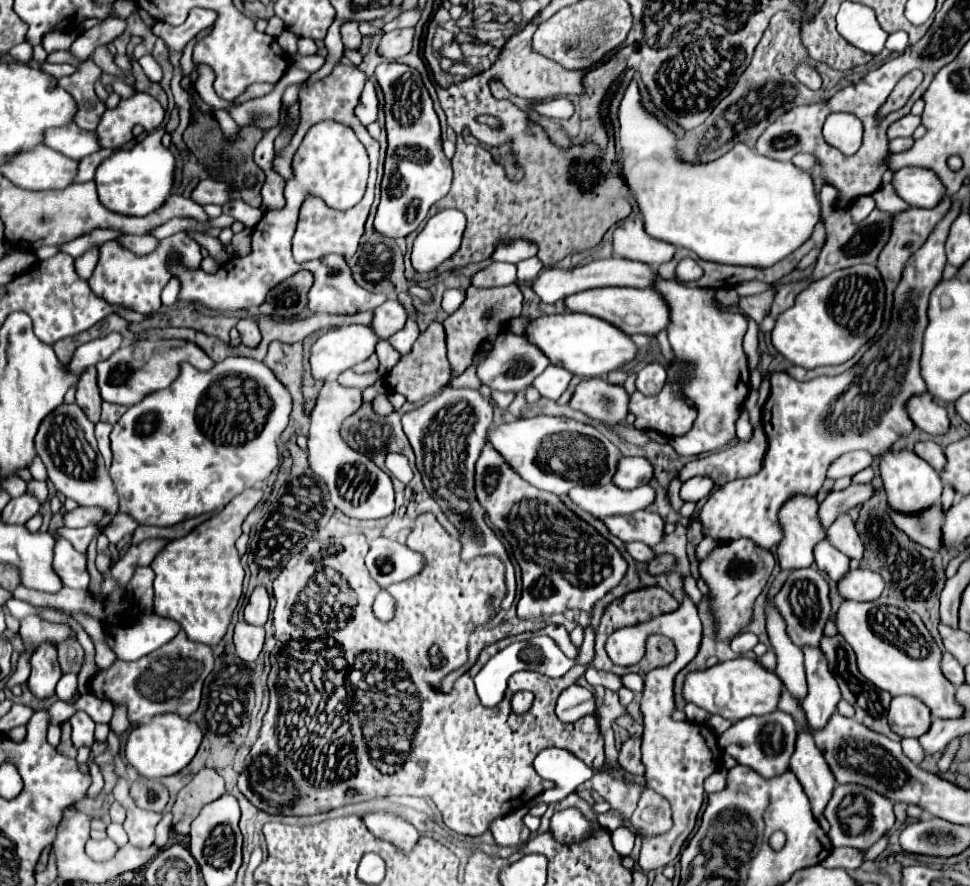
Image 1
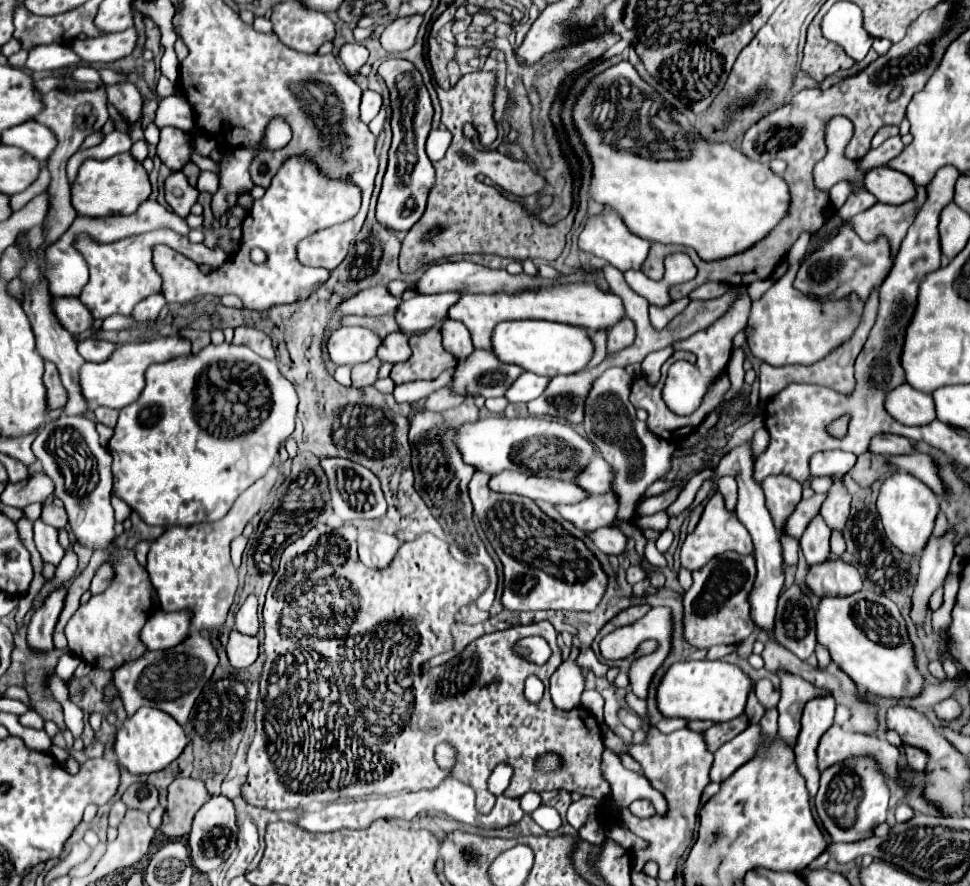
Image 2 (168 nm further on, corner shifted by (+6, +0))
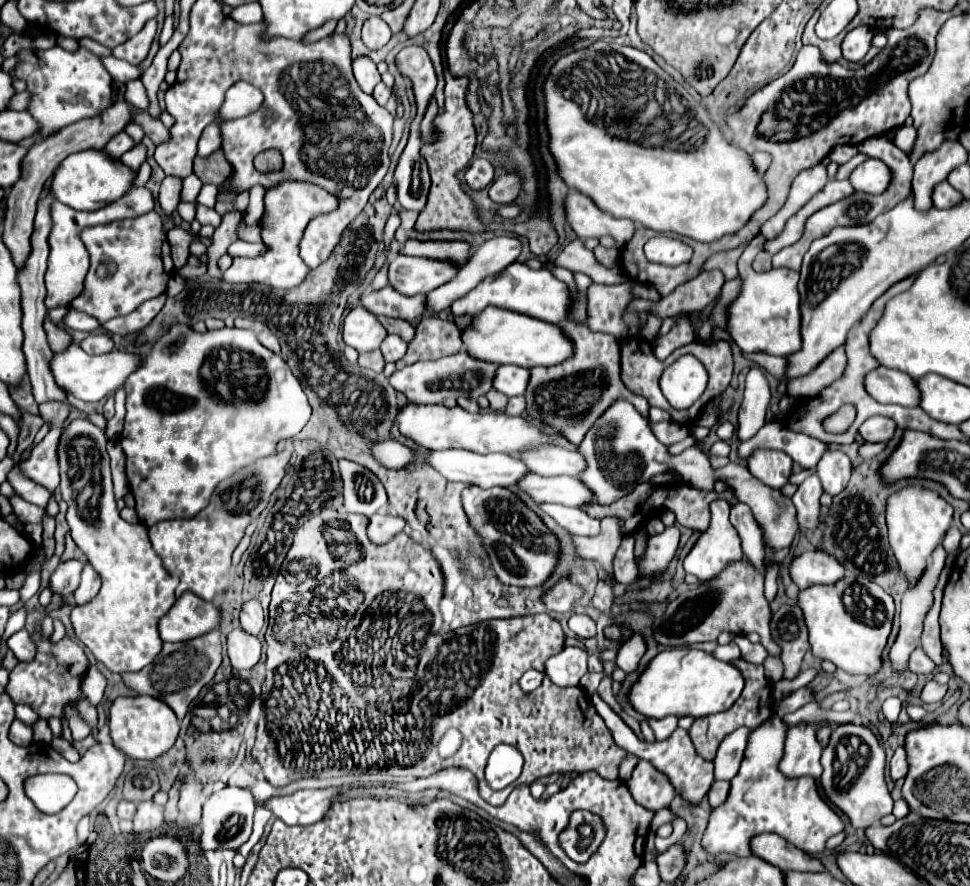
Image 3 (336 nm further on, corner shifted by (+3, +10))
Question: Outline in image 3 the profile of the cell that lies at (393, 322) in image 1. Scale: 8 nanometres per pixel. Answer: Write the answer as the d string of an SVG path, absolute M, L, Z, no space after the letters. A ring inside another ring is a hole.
M497 236L497 238L487 240L485 244L481 244L481 246L473 252L471 260L457 272L457 276L455 276L451 282L447 282L447 284L435 288L431 294L427 294L427 306L429 306L429 310L441 312L441 310L449 308L453 300L465 296L465 294L467 294L469 290L473 290L483 278L489 278L489 276L499 274L503 268L507 268L511 262L515 262L515 260L519 258L519 254L521 254L521 242L519 242L517 238L513 238L513 236Z

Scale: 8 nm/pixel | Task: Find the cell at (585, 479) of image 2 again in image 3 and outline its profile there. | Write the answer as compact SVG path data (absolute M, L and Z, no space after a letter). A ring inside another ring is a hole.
M537 446L519 454L527 468L539 476L577 476L585 468L585 460L577 450L565 450L555 446Z

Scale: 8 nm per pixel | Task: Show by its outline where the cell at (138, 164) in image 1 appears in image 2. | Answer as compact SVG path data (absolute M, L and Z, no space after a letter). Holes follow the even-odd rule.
M130 152L112 156L108 160L94 160L88 158L80 166L78 178L72 186L72 206L76 208L78 214L82 216L92 216L92 218L104 218L104 216L128 216L138 210L138 206L148 200L152 192L150 178L142 162L138 162Z

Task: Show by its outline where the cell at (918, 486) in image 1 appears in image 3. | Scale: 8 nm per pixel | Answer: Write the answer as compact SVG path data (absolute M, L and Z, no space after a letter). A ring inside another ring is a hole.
M907 486L887 500L889 546L895 554L899 572L907 580L907 586L913 586L921 578L921 574L927 570L931 552L941 544L943 536L947 534L951 526L951 518L953 518L951 504L947 504L937 492L927 488Z

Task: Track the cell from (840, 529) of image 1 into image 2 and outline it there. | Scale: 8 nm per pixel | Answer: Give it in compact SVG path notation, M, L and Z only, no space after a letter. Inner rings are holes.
M834 476L834 486L828 492L828 498L822 504L820 516L828 524L830 530L844 532L844 524L848 522L848 512L850 512L850 496L846 494L844 482L840 476Z

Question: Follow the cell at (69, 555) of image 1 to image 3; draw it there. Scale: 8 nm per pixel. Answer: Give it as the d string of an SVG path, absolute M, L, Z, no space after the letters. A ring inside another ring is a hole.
M13 494L11 498L9 498L9 504L11 504L11 508L13 508L13 512L17 514L17 518L23 522L23 524L29 524L29 522L41 522L43 520L43 508L39 508L39 506L35 506L35 504L31 504L31 502L27 502L27 500L23 500L23 498L19 498L17 494Z

